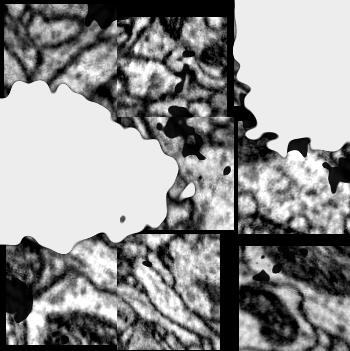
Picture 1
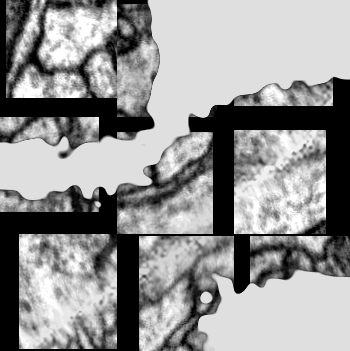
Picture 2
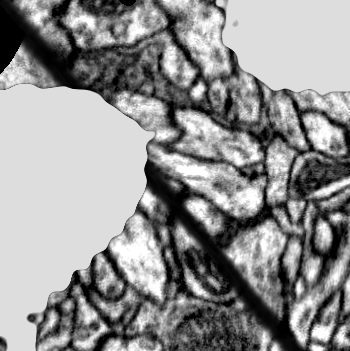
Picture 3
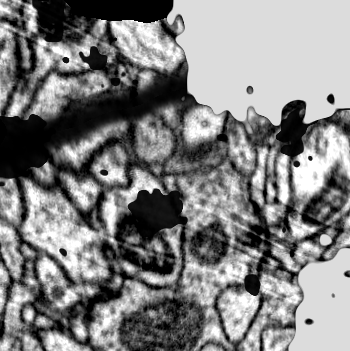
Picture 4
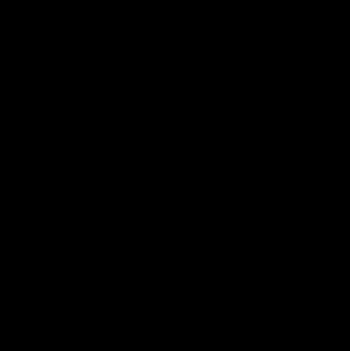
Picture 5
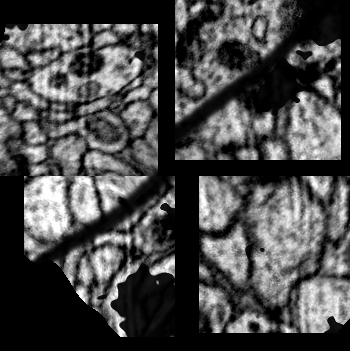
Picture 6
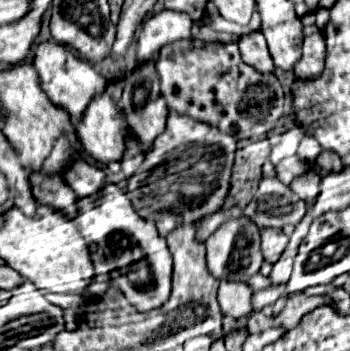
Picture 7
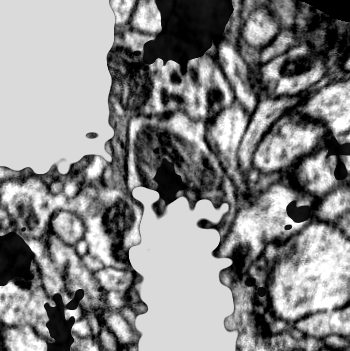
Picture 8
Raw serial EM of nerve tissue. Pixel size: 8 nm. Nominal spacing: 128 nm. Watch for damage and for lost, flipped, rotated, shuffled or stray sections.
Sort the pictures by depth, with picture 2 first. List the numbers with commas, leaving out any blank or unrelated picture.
2, 3, 4, 6, 7, 8, 1

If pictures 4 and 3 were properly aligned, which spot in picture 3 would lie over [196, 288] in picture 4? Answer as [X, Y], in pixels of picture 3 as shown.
[238, 309]

